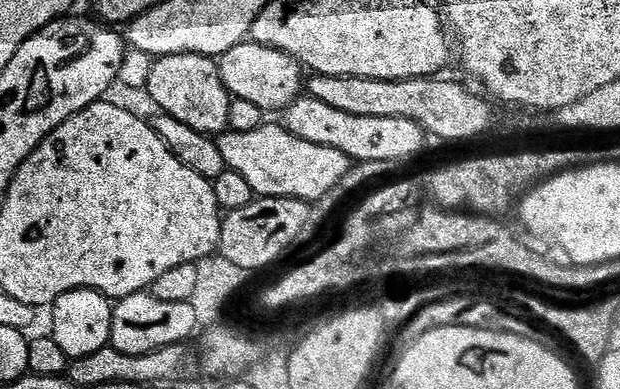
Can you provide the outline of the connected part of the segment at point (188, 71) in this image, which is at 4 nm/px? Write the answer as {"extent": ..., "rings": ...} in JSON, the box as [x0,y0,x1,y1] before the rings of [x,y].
{"extent":[145,54,232,136],"rings":[[[170,54],[154,59],[145,94],[159,105],[162,113],[173,116],[173,120],[181,120],[181,124],[189,124],[193,132],[212,136],[228,133],[232,96],[221,80],[219,63],[214,58],[203,54]]]}

